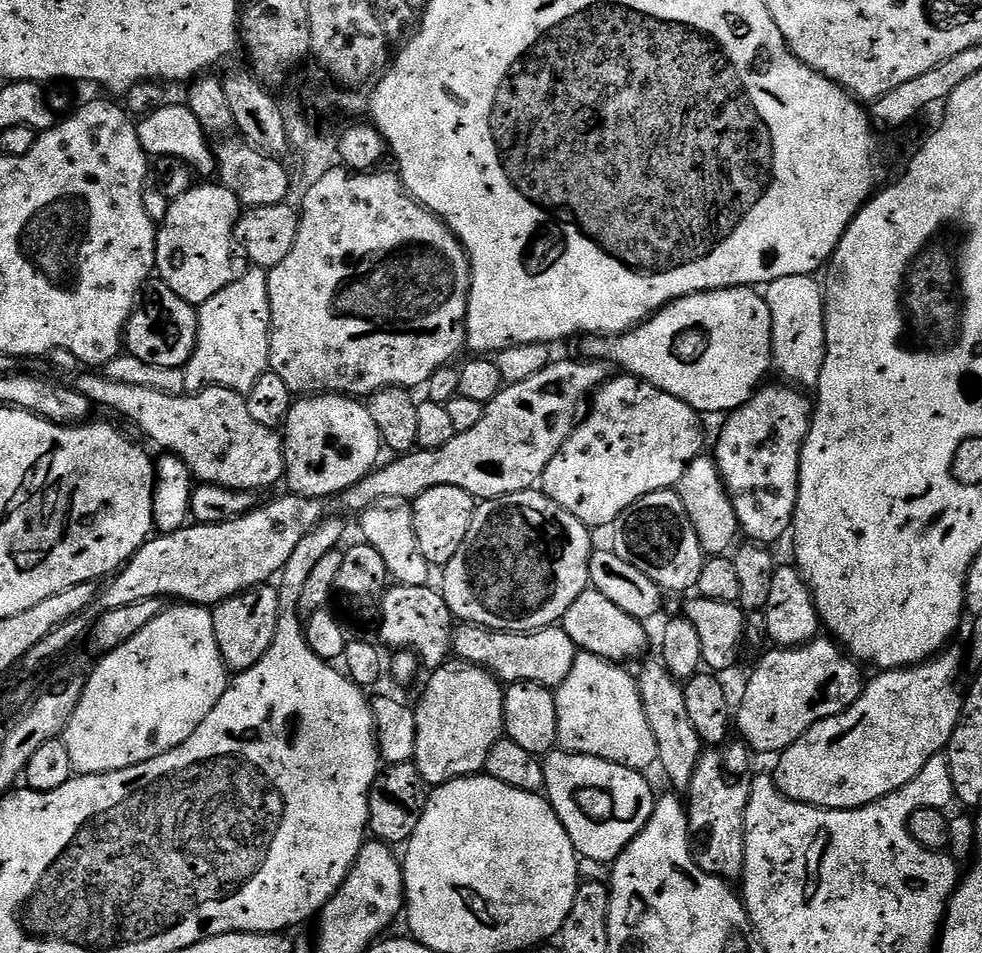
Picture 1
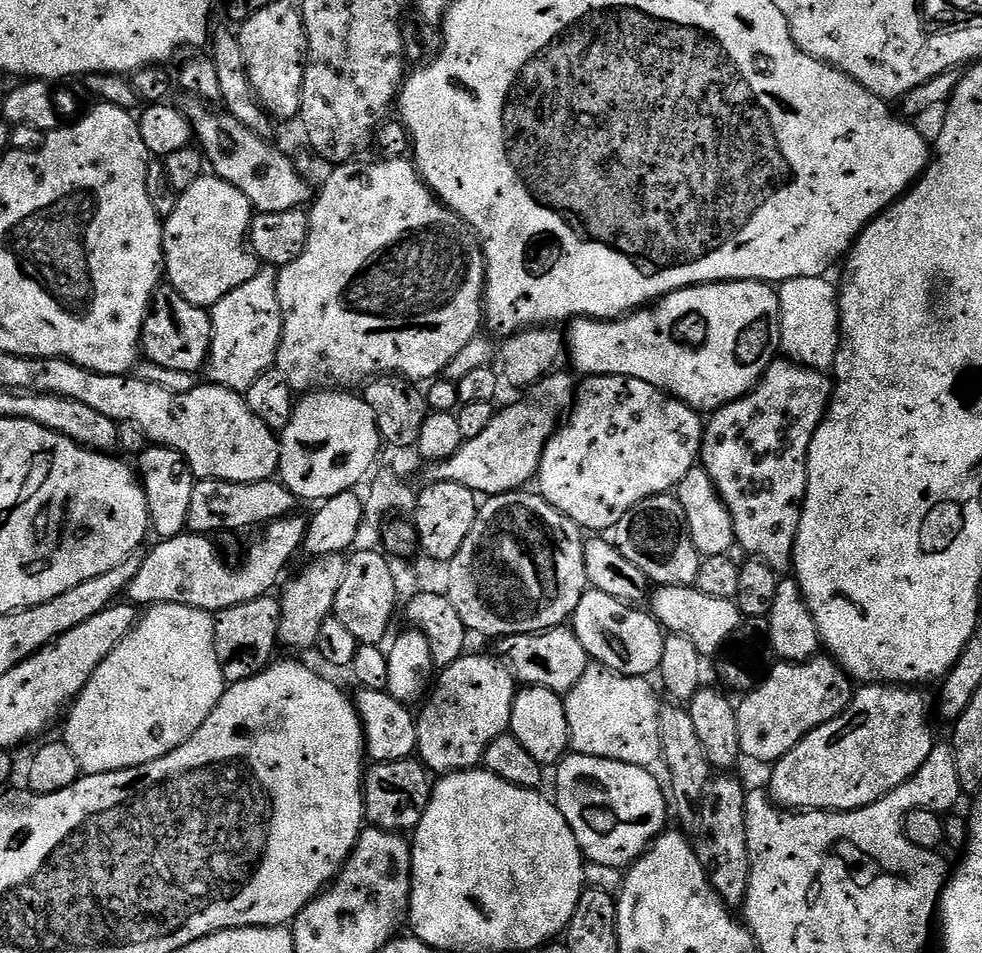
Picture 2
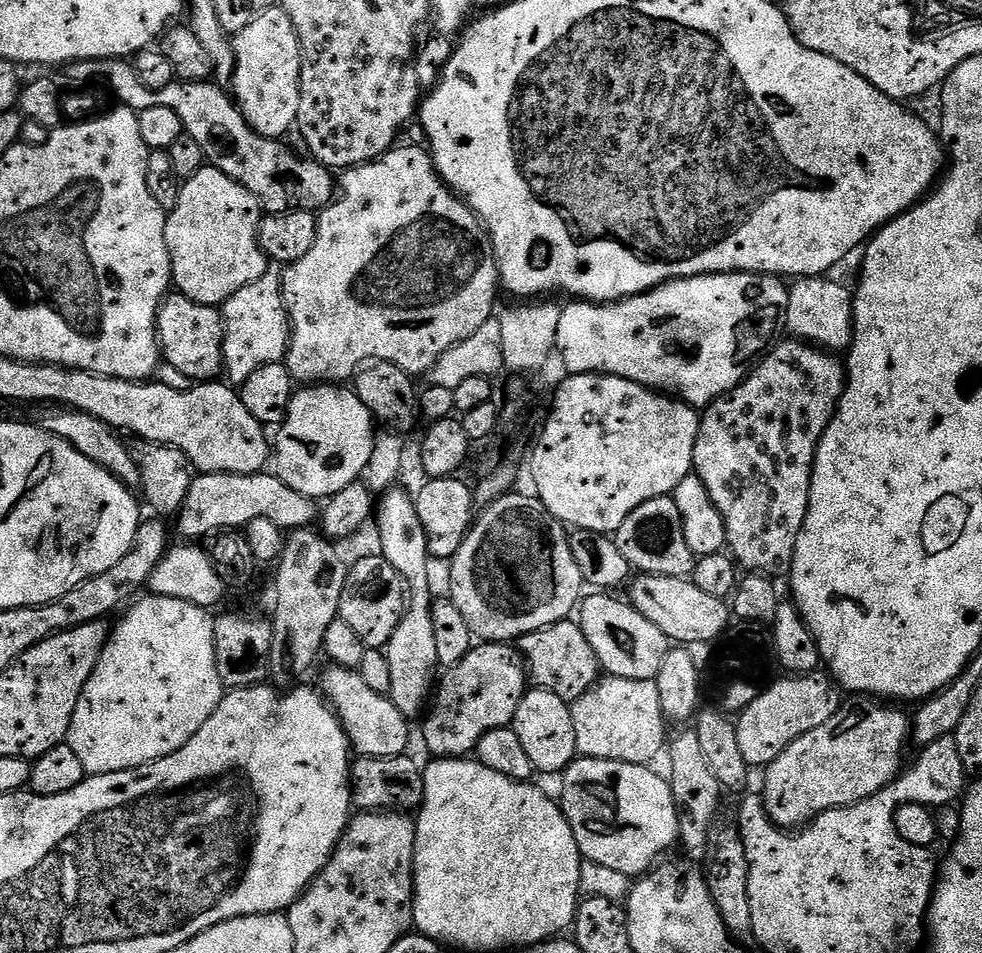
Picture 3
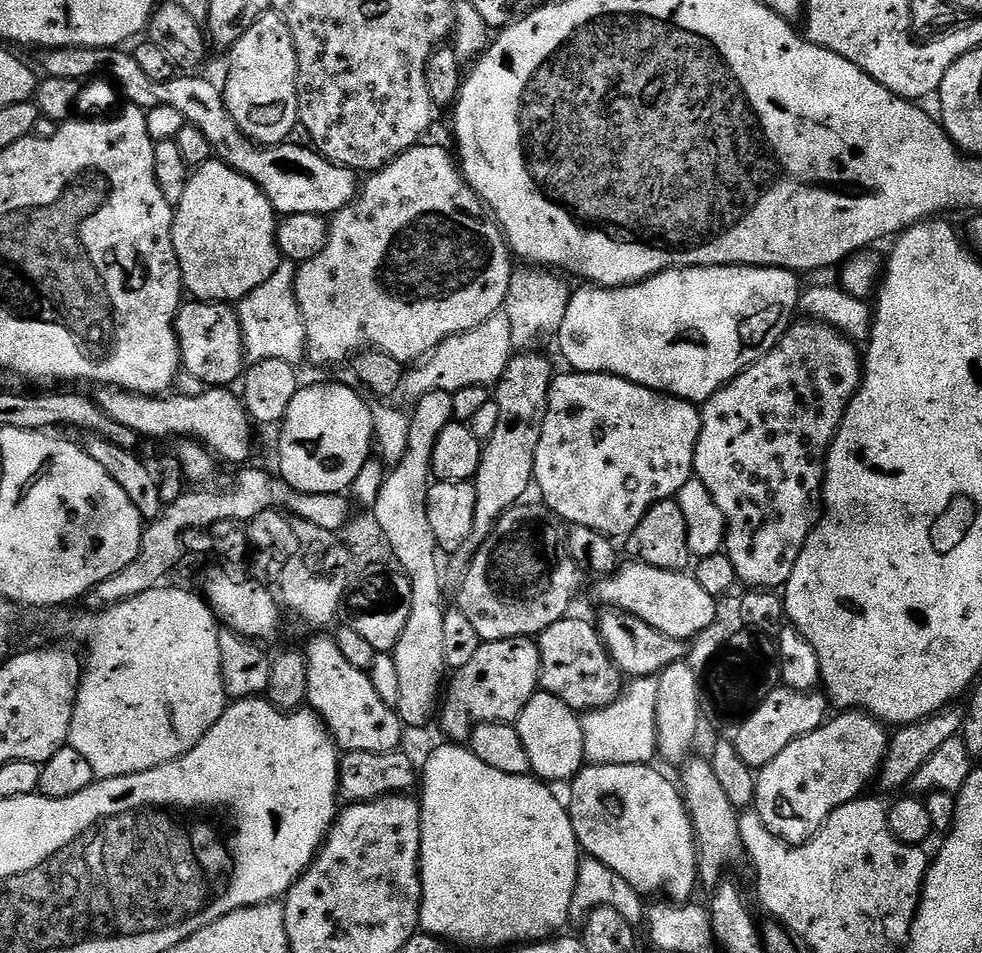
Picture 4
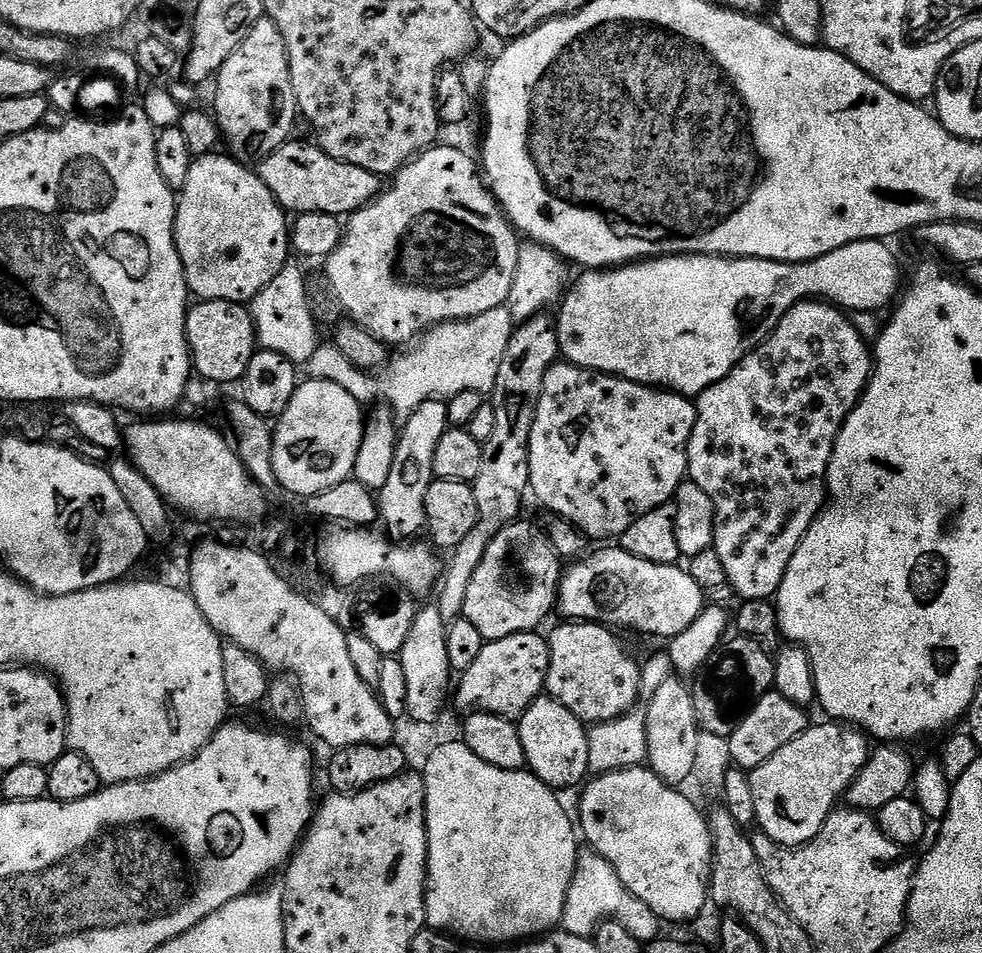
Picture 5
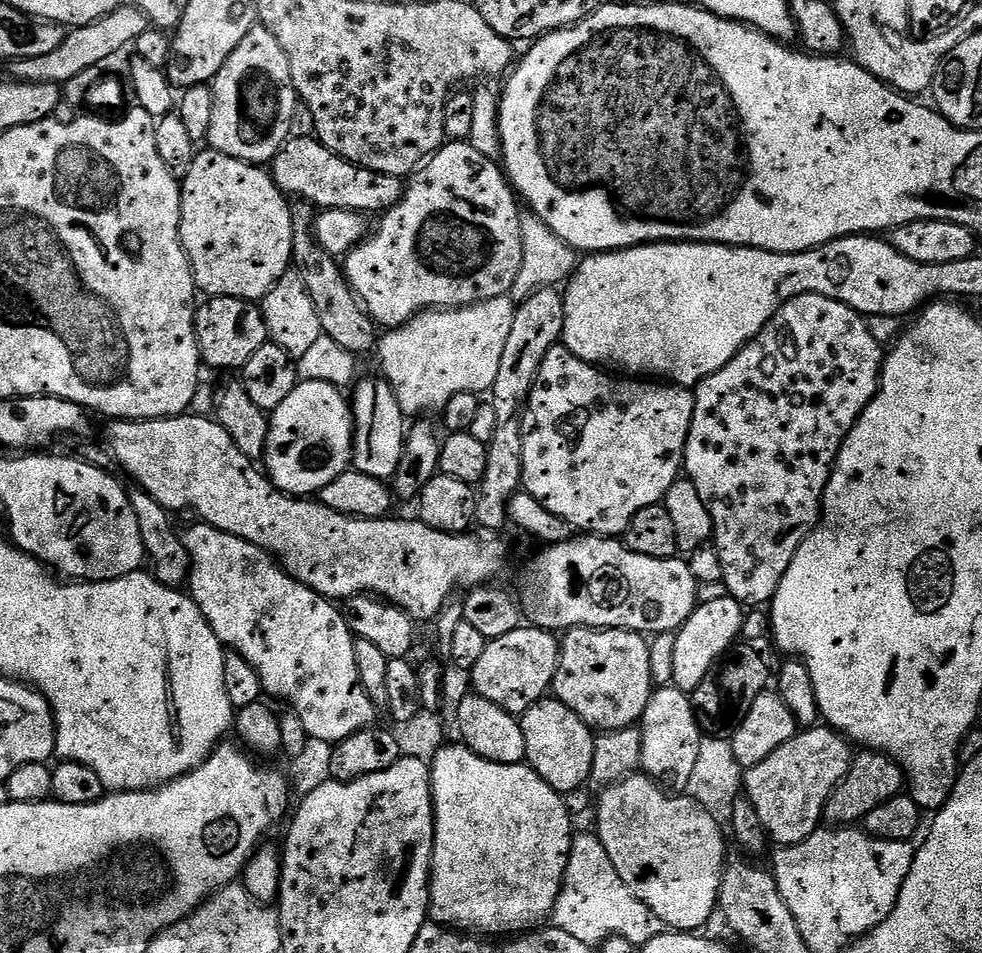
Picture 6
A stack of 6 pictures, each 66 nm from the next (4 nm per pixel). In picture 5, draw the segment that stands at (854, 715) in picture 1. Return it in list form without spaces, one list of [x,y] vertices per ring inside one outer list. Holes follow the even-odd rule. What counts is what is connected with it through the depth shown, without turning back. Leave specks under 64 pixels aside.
[[[843,722],[824,723],[828,724],[813,723],[802,734],[798,734],[794,742],[782,746],[782,750],[778,750],[770,762],[750,772],[750,790],[754,790],[754,810],[759,831],[783,848],[799,848],[820,833],[826,818],[841,803],[844,793],[862,766],[866,766],[870,755],[869,737],[861,729]]]

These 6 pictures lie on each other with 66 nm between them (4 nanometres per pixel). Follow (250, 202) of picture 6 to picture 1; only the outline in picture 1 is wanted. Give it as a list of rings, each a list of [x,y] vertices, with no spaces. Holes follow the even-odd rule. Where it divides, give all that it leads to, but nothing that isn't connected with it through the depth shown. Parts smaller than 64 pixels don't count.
[[[200,182],[190,189],[186,194],[182,194],[182,198],[171,201],[168,205],[168,213],[166,218],[159,225],[156,234],[156,266],[155,271],[158,273],[159,279],[166,282],[166,286],[170,286],[170,290],[174,290],[174,294],[178,294],[178,298],[182,298],[187,304],[199,306],[206,303],[210,298],[214,298],[214,294],[218,294],[218,290],[226,290],[226,286],[230,286],[230,282],[234,282],[238,275],[238,269],[232,265],[232,248],[234,249],[234,237],[236,234],[236,223],[239,222],[242,215],[242,205],[240,199],[236,197],[230,190],[226,190],[224,185],[219,182]]]

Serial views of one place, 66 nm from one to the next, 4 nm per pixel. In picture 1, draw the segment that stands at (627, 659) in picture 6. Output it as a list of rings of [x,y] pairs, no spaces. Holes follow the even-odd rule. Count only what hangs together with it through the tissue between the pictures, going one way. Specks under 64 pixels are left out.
[[[461,623],[452,633],[452,651],[463,663],[476,664],[479,668],[486,669],[505,685],[534,682],[555,690],[562,682],[566,682],[578,649],[561,626],[539,628],[537,632],[496,632],[492,628],[478,628],[474,624]]]

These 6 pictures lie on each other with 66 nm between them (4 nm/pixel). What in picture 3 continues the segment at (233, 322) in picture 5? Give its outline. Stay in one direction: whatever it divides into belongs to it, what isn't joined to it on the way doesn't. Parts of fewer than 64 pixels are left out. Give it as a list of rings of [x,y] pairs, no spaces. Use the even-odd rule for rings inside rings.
[[[179,294],[165,296],[163,304],[160,305],[160,313],[156,315],[156,339],[160,341],[163,363],[174,366],[195,382],[212,382],[221,375],[224,366],[224,318],[219,307],[196,304]]]

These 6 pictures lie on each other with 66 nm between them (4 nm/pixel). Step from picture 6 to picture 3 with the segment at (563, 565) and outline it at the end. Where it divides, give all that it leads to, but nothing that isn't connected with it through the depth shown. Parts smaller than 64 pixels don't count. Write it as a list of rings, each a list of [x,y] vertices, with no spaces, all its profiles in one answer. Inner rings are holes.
[[[640,574],[631,581],[633,608],[654,622],[669,641],[680,646],[692,644],[708,644],[719,641],[729,627],[730,608],[723,600],[710,598],[710,594],[702,594],[691,579],[682,576],[650,576]],[[637,579],[637,580],[636,580]],[[636,580],[636,581],[635,581]],[[728,624],[728,625],[727,625]],[[712,640],[712,641],[711,641]]]

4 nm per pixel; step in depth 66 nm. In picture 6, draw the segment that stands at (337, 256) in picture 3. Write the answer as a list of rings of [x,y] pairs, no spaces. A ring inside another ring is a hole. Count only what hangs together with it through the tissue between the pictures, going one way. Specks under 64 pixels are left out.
[[[448,142],[436,151],[427,164],[423,165],[407,181],[404,198],[379,217],[380,225],[377,226],[376,233],[373,236],[371,233],[353,252],[348,253],[342,264],[344,274],[348,277],[348,284],[352,287],[352,291],[356,293],[360,303],[364,305],[368,315],[384,330],[400,328],[407,320],[414,319],[422,310],[464,308],[468,304],[477,304],[490,298],[507,296],[514,286],[514,278],[518,278],[518,270],[522,270],[521,215],[521,201],[518,199],[512,185],[509,184],[503,167],[497,161],[483,157],[477,150],[474,150],[474,146],[469,142]]]

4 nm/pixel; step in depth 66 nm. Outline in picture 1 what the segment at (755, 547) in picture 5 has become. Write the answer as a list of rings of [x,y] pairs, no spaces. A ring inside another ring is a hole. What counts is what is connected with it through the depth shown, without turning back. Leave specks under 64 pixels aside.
[[[775,383],[761,387],[725,419],[728,421],[720,428],[714,451],[741,533],[761,546],[773,546],[789,535],[800,489],[802,446],[812,425],[814,407],[803,391]]]

